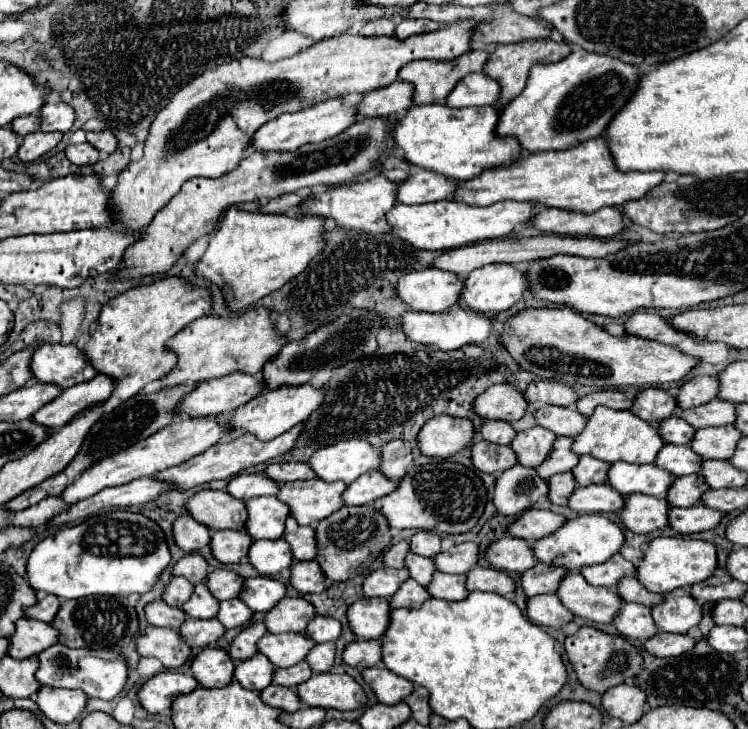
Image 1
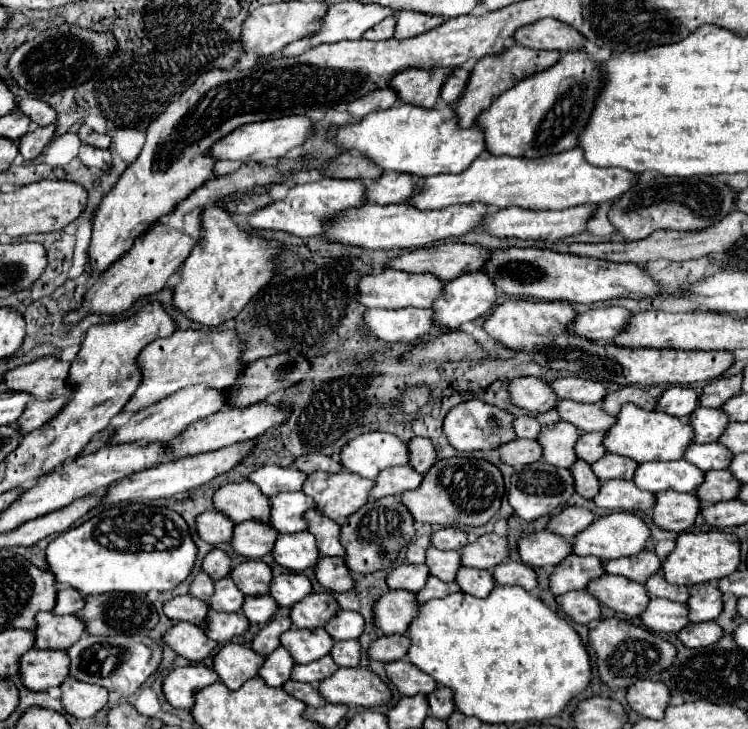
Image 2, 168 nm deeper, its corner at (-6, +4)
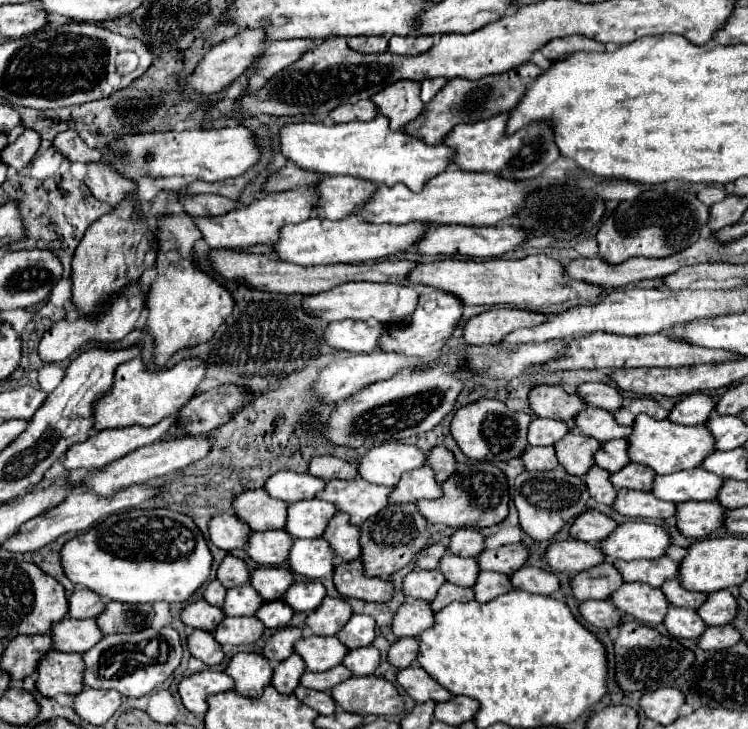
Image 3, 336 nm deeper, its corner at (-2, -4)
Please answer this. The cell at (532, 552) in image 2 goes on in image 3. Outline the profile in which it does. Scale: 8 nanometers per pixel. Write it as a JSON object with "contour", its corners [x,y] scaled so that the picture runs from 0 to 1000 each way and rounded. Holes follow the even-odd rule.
{"contour":[[[739,742],[726,759],[726,770],[734,775],[737,783],[755,783],[761,789],[769,789],[779,781],[806,772],[809,761],[790,745]]]}

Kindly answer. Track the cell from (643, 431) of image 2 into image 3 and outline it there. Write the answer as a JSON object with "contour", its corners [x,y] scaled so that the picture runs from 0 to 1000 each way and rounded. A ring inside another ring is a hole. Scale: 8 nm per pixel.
{"contour":[[[862,567],[852,569],[846,580],[846,594],[838,599],[841,605],[841,632],[870,641],[878,652],[897,652],[902,646],[934,641],[937,632],[953,619],[953,599],[948,597],[943,583],[918,586],[905,583],[894,575],[878,578]]]}

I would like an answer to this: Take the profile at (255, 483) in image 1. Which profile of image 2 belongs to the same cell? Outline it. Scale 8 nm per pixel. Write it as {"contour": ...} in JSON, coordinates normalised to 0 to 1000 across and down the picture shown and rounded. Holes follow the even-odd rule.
{"contour":[[[373,638],[349,641],[333,652],[333,660],[346,665],[346,671],[360,682],[376,674],[402,674],[408,657],[410,652],[397,641],[373,641]]]}

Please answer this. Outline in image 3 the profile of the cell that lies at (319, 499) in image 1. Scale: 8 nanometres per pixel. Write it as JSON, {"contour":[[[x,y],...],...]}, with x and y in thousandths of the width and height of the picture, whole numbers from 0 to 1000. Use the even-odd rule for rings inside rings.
{"contour":[[[483,654],[467,657],[467,660],[437,660],[434,671],[424,676],[424,684],[434,684],[456,704],[467,704],[467,715],[472,720],[483,720],[491,709],[504,706],[517,693],[517,679],[523,676],[523,668],[496,665]]]}

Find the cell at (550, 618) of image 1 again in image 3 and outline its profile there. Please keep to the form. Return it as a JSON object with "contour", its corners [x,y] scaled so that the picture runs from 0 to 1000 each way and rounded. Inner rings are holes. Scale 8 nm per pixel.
{"contour":[[[809,822],[809,824],[779,824],[774,827],[774,841],[777,846],[801,863],[817,863],[828,857],[828,838]]]}

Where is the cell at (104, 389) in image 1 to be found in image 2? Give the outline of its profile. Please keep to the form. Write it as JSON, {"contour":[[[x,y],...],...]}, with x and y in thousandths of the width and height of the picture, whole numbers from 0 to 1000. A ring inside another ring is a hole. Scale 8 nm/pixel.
{"contour":[[[76,545],[76,547],[66,547],[66,550],[39,550],[33,556],[33,564],[23,575],[25,594],[36,597],[39,591],[47,591],[55,583],[60,583],[66,575],[71,575],[79,567],[79,561],[87,556],[87,550],[90,550],[90,545]]]}

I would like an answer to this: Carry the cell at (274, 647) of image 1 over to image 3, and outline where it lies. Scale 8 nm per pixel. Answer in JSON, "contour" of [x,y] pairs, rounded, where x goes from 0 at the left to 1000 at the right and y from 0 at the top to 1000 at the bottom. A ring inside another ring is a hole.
{"contour":[[[410,874],[397,879],[394,896],[408,907],[413,920],[437,920],[453,912],[467,893],[451,874]]]}

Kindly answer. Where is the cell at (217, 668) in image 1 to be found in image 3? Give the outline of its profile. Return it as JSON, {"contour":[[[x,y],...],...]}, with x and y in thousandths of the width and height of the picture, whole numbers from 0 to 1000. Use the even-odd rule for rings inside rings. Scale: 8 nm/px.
{"contour":[[[317,896],[301,923],[314,934],[314,948],[328,956],[349,956],[352,942],[362,937],[362,909],[344,896]]]}

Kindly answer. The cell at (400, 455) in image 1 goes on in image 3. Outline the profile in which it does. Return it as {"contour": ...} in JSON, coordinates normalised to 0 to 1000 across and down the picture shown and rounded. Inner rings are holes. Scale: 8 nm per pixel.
{"contour":[[[579,613],[576,619],[571,619],[571,638],[584,649],[584,663],[595,660],[606,646],[608,646],[608,630],[606,621],[595,613]]]}

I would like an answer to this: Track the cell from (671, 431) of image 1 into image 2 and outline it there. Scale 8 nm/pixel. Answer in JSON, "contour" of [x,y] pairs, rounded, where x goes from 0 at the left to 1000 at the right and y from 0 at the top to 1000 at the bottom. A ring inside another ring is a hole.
{"contour":[[[932,558],[926,569],[921,572],[926,588],[929,588],[929,605],[932,608],[956,608],[967,597],[967,591],[975,583],[975,572],[964,561],[945,561]]]}

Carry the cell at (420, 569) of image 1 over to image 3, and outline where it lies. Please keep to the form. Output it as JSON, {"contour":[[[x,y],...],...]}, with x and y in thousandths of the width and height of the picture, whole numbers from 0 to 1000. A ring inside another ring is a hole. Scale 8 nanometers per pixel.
{"contour":[[[598,759],[595,764],[590,764],[590,778],[587,783],[592,786],[592,791],[606,800],[606,802],[616,802],[616,805],[632,805],[635,791],[640,786],[638,781],[638,770],[635,764],[611,764]]]}

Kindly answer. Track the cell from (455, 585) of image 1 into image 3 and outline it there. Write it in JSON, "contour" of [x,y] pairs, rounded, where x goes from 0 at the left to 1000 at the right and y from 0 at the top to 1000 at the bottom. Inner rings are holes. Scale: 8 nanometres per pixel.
{"contour":[[[643,783],[632,802],[632,813],[640,827],[659,824],[662,819],[680,813],[680,811],[683,811],[680,791],[670,789],[670,786],[659,786],[659,783]]]}

